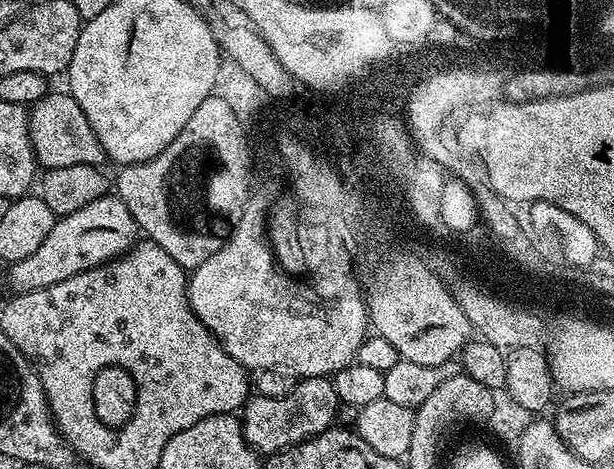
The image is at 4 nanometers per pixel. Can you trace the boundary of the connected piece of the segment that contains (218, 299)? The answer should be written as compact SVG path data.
M246 213L233 226L223 248L215 251L211 259L192 270L187 281L189 305L193 314L209 328L209 332L246 371L260 371L262 369L283 369L292 373L294 378L329 377L341 369L354 364L359 347L367 336L366 298L345 297L345 305L336 309L334 317L325 317L325 323L311 323L303 317L301 307L289 301L289 292L294 289L290 278L278 264L272 246L266 234L267 213Z

